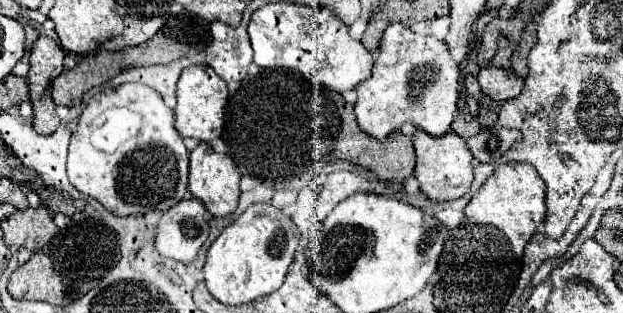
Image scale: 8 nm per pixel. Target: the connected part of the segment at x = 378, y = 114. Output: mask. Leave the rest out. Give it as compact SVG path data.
M392 22L382 36L380 56L374 62L372 76L356 86L358 100L354 112L358 126L374 138L386 138L386 134L410 122L432 136L442 136L450 130L456 116L458 80L460 68L450 58L446 42L420 36L408 26Z

